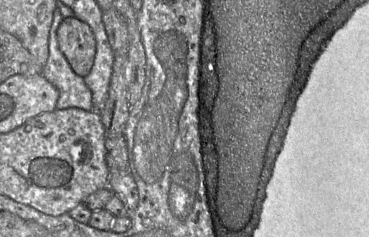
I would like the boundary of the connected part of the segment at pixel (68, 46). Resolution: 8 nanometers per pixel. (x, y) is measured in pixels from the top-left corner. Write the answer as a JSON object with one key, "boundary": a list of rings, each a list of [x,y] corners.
{"boundary":[[[75,16],[64,18],[57,28],[56,38],[72,70],[85,77],[93,66],[96,53],[96,40],[90,26]]]}

